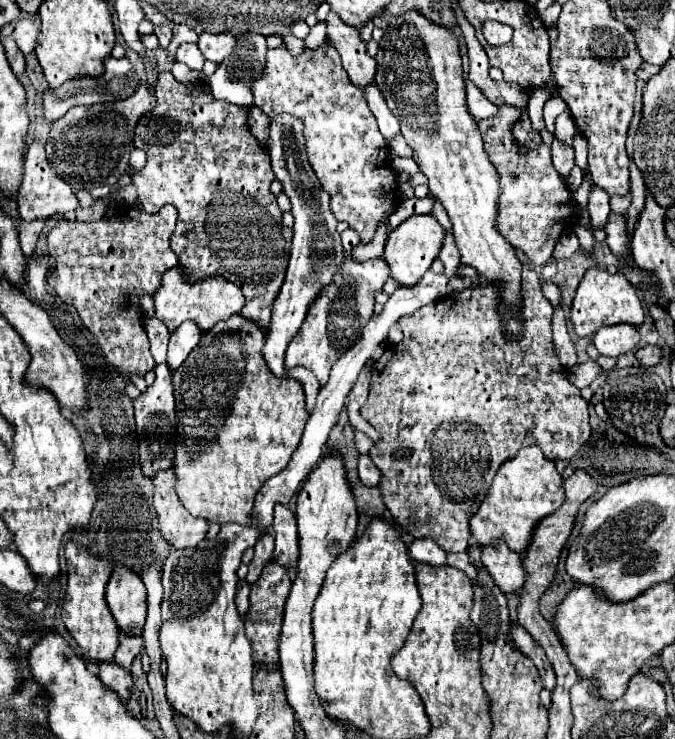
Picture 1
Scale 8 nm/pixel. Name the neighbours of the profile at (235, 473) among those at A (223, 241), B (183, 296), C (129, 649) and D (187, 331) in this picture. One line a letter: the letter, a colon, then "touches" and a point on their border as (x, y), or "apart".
A: touches (252, 321)
B: touches (220, 321)
C: apart
D: touches (188, 354)

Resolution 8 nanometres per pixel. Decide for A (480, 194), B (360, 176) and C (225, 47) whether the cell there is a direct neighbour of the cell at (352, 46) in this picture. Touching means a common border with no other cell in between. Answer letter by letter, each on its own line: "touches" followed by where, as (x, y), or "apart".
A: touches (375, 69)
B: touches (342, 64)
C: apart

